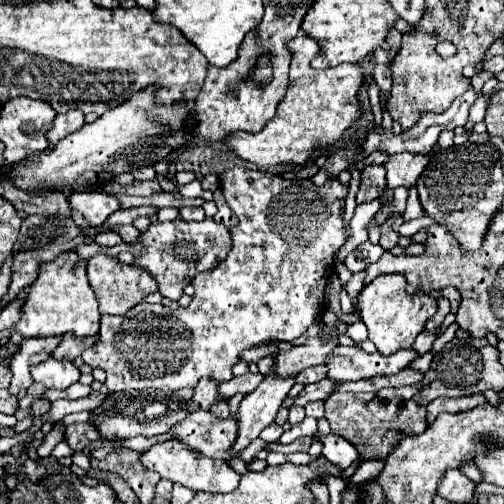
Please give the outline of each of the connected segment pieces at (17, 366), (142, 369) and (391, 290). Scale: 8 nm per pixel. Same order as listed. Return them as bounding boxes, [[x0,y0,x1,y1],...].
[[11,335,61,395],[81,167,349,391],[359,275,437,355]]

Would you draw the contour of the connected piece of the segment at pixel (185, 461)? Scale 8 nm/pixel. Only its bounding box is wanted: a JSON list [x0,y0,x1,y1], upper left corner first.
[141,441,239,493]

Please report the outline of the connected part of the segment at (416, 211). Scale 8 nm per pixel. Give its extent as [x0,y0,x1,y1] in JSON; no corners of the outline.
[403,189,423,221]

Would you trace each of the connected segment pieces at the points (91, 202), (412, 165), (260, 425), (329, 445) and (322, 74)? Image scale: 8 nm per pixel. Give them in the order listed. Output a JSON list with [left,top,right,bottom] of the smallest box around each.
[[71,191,121,225],[385,153,429,187],[235,367,295,451],[313,433,359,469],[221,35,363,169]]

